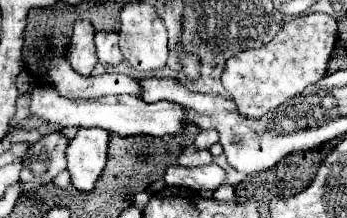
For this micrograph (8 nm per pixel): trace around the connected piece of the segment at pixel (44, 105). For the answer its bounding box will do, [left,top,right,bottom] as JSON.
[31,87,185,137]

